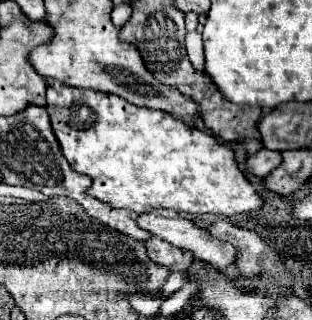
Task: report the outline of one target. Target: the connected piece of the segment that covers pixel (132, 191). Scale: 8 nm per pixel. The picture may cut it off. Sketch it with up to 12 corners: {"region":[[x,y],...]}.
{"region":[[48,84],[88,196],[136,214],[262,206],[234,152],[172,114]]}

